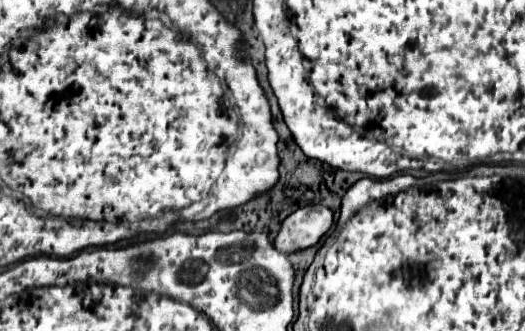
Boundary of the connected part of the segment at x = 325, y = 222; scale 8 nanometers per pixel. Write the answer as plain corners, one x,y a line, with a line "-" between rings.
305,205
291,213
275,239
275,247
285,253
315,245
333,225
333,211
325,205

